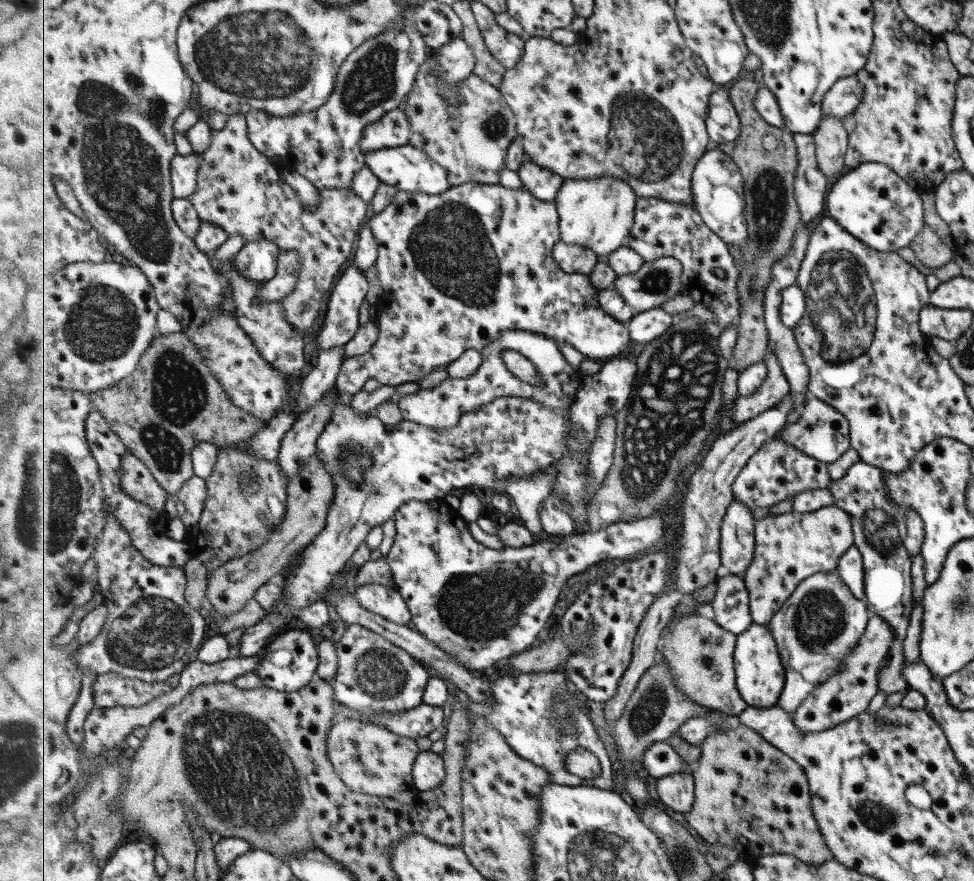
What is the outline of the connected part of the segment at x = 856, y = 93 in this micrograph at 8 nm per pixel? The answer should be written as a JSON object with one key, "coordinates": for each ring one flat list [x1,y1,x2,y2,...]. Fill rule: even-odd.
{"coordinates":[[854,75,840,78,821,99,822,114,846,117,856,109,861,97,862,88]]}

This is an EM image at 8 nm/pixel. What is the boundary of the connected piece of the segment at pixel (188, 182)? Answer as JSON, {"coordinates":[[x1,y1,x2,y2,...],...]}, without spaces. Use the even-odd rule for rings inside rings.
{"coordinates":[[194,152,189,156,177,155,172,160,172,186,174,198,190,198,197,189,198,168,202,153]]}

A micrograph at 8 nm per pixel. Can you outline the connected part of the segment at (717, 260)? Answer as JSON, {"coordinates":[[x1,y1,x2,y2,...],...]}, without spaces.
{"coordinates":[[639,198,639,204,636,206,636,222,632,226,627,245,633,247,633,250,636,250,646,262,667,256,678,258,684,264,683,293,690,296,694,304,707,301,706,306,710,306,716,314,716,324,723,328,723,335,727,333,730,325,737,324,738,327,742,315,741,295,738,291,740,268,735,264,735,258,731,256,727,242,709,228,700,212,691,205,660,198]]}

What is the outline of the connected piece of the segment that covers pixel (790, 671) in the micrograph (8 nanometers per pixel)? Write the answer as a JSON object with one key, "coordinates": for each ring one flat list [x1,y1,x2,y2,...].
{"coordinates":[[836,569,805,577,796,592,775,614,769,628,784,661,786,685,777,707,794,713,813,690,831,674,842,669,847,653,864,636,869,611,837,574]]}

